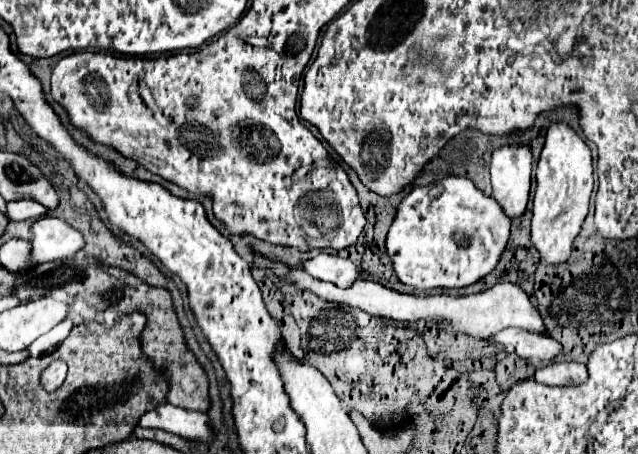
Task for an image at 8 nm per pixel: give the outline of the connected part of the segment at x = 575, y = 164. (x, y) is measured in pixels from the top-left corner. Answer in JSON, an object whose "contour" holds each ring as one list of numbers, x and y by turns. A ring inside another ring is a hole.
{"contour":[[563,122,551,124,547,130,545,148,537,164,537,188,533,198,531,244,545,264,563,264,571,256,571,246,579,234,589,210,593,192,591,150,587,144]]}

